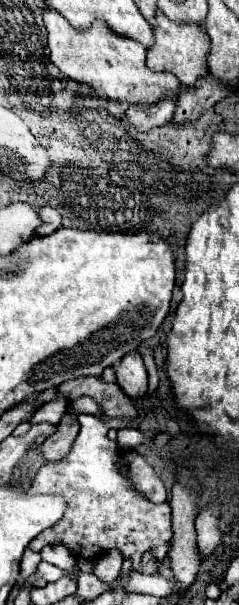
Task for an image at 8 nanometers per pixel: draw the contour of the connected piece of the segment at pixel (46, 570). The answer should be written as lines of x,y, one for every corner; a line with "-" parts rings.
41,561
41,563
39,563
39,569
37,569
37,573
35,573
35,575
37,575
37,577
41,577
41,579
45,579
45,581
57,581
57,579
67,576
76,581
79,572
79,568
77,568
75,572
63,571
63,569
59,569
59,567
51,565
51,563

